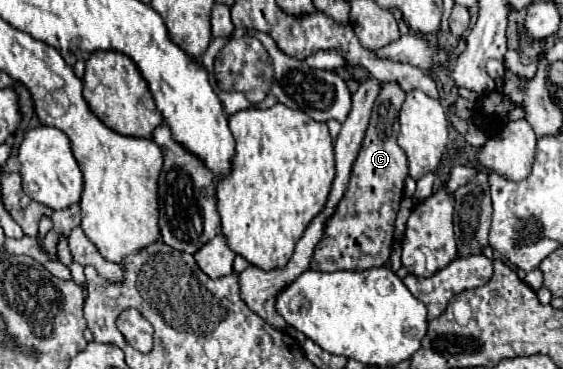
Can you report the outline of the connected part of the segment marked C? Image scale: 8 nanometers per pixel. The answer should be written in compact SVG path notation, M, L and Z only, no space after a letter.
M385 83L381 87L359 155L351 169L349 187L341 197L341 201L337 203L335 213L325 223L323 237L317 243L311 257L311 269L365 271L371 267L383 267L389 261L393 247L395 217L403 199L405 179L409 177L407 155L397 145L397 133L399 133L397 115L403 99L405 91L397 83Z

